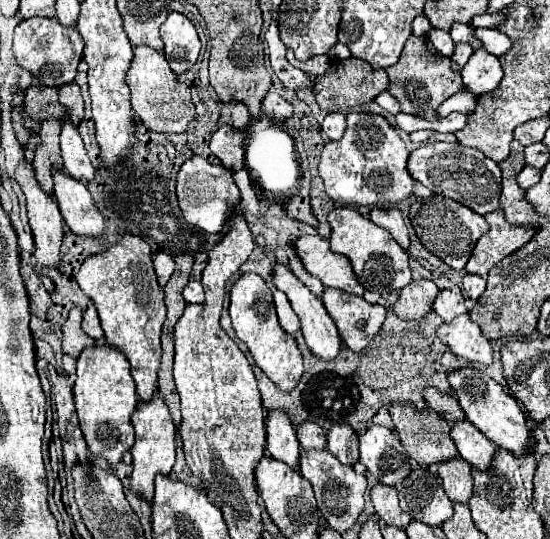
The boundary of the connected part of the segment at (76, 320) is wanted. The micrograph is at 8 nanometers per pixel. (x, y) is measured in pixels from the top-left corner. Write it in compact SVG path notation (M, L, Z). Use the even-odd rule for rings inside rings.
M73 306L63 324L63 352L73 358L77 358L85 346L95 344L95 340L81 330L81 312L79 306Z

